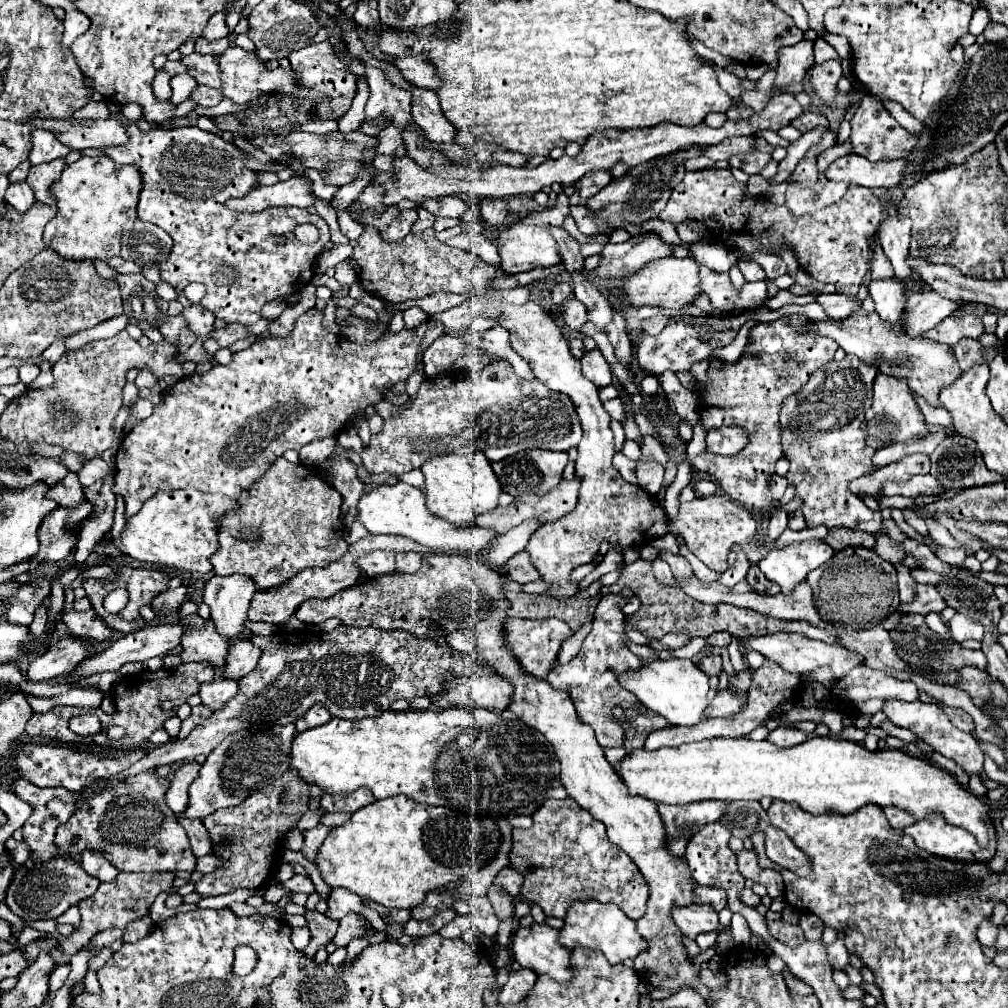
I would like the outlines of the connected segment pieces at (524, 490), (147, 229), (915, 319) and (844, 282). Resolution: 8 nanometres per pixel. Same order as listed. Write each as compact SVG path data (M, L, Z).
M524 451L518 455L510 455L504 461L492 463L492 469L502 485L502 491L512 495L512 497L522 497L522 495L546 495L550 493L560 481L562 481L562 471L568 463L566 453L554 453L554 451Z
M136 219L134 229L126 231L122 239L122 253L124 261L132 261L142 269L154 267L164 263L172 251L172 237L162 231L160 227Z
M930 289L914 293L910 297L910 303L906 303L906 311L910 311L910 323L906 323L904 331L910 337L918 337L930 327L938 325L942 319L950 317L962 305L964 305L962 301L952 301Z
M702 169L694 173L686 173L682 183L674 187L668 205L664 211L660 211L662 221L670 221L674 225L680 225L684 221L700 221L708 233L712 233L712 227L720 227L720 233L726 235L750 235L750 241L722 241L726 247L742 251L744 255L752 255L756 251L770 253L780 257L780 247L788 247L802 271L812 275L820 283L832 283L836 287L836 293L856 295L860 283L864 281L868 269L870 269L870 239L878 231L878 225L882 223L882 201L872 193L872 189L862 185L850 185L846 195L820 211L806 213L806 215L794 215L786 205L774 205L768 197L754 197L746 193L746 184L736 181L730 169Z

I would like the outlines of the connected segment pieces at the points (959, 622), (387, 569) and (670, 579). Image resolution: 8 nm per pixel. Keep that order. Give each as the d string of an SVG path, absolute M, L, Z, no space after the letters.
M956 613L954 619L950 621L950 633L952 633L952 639L954 639L956 643L968 641L968 639L982 641L982 637L984 637L984 627L982 627L982 623L974 621L974 619L968 619L968 617L962 615L962 613Z
M372 551L370 555L358 561L358 567L362 567L362 571L368 573L368 577L380 577L396 571L394 555L390 555L390 551Z
M654 561L654 577L662 583L670 583L670 585L678 585L672 571L670 571L670 565L666 561Z

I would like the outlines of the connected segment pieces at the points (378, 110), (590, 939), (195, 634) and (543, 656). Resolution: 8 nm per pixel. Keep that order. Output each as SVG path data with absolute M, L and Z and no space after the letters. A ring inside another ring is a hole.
M364 65L364 67L366 67L368 83L370 83L370 99L366 105L366 115L392 117L394 125L410 123L412 121L412 115L410 115L412 93L408 89L394 85L388 79L384 69L378 69L372 65Z
M594 899L578 901L570 907L570 911L564 919L564 927L560 931L560 943L570 951L574 947L602 951L610 965L618 965L624 959L636 959L648 947L646 939L642 939L642 935L638 935L636 923L632 919L628 919L618 905L604 905Z
M198 613L178 617L178 623L184 627L182 653L165 657L163 668L174 669L176 665L190 661L208 661L214 667L222 667L228 643L216 633L214 623L204 623Z
M508 619L506 621L506 629L508 629L508 645L512 647L512 651L516 653L516 659L524 665L524 669L528 673L532 673L538 679L546 679L550 669L554 667L556 659L558 659L558 651L562 647L562 643L572 637L572 629L560 621L560 619L542 619L542 621L530 621L530 619Z

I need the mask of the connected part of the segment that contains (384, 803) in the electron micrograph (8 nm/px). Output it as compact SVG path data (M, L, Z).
M396 795L354 811L348 823L332 829L318 849L316 865L330 887L344 887L384 907L412 909L422 905L430 891L462 879L470 861L478 867L490 863L500 843L500 827L490 817L420 805Z

